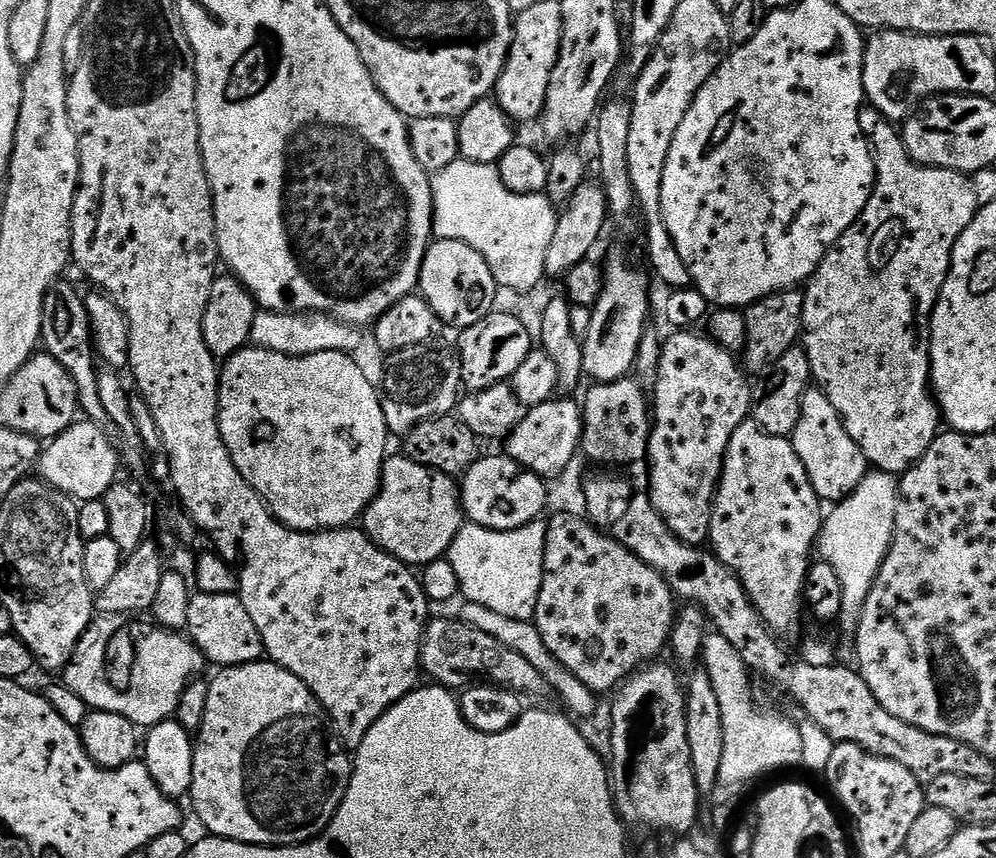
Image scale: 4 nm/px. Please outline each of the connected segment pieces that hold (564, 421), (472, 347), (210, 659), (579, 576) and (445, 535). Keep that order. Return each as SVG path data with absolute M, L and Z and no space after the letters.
M553 398L537 408L525 411L522 422L507 437L506 454L514 462L541 478L551 478L562 474L566 466L570 466L570 458L574 458L580 451L580 435L584 432L584 418L582 408L572 398Z
M493 311L482 322L459 333L458 355L462 366L463 387L468 392L482 392L495 384L511 381L518 366L522 366L522 362L526 362L526 358L534 351L534 336L528 333L527 326L518 317L500 311Z
M197 591L190 602L187 635L209 665L220 664L221 669L237 668L239 664L257 663L265 655L262 634L254 626L254 618L246 614L246 606L239 595L211 596Z
M555 514L551 519L547 521L544 547L544 581L534 617L539 643L552 660L562 662L562 666L591 692L611 693L633 672L653 663L659 657L656 655L669 647L672 627L677 620L677 601L668 583L653 568L585 517Z
M392 454L385 459L380 491L362 517L362 528L368 537L382 551L409 566L433 564L447 557L448 548L465 523L457 481L414 462L407 454Z

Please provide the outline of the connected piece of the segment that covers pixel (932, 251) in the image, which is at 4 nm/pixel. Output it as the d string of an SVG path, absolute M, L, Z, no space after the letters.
M865 106L860 110L860 125L868 138L868 147L872 149L872 161L876 167L876 184L872 187L872 196L866 202L862 214L842 234L837 247L831 248L824 256L824 261L816 267L816 273L807 281L803 289L804 294L804 326L802 329L802 347L808 356L812 367L812 379L815 387L830 398L830 406L838 410L842 418L844 428L854 438L854 442L862 450L862 454L868 459L873 469L893 474L903 474L913 468L922 454L934 441L942 428L942 413L939 404L936 403L933 393L930 391L932 378L932 312L940 297L942 286L948 277L948 271L952 265L952 251L958 242L958 238L970 226L970 222L976 216L978 205L974 198L974 186L971 179L963 172L946 170L945 168L929 168L923 164L917 164L906 150L903 135L894 129L893 121L886 119L877 108Z

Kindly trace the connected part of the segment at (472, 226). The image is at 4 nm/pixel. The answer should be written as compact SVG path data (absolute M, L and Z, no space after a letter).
M459 159L456 163L446 166L446 170L435 173L432 176L432 196L436 199L436 218L434 221L434 232L441 240L457 240L458 242L466 242L466 246L470 246L474 250L478 250L478 254L482 254L482 258L486 258L486 262L490 266L490 270L494 274L497 285L501 289L509 288L512 292L528 292L531 288L536 288L540 284L540 279L545 279L546 273L546 252L550 250L550 240L554 238L556 223L558 221L558 212L547 195L542 196L523 196L522 194L514 194L503 184L503 178L500 176L499 167L496 164L475 164L466 159Z

